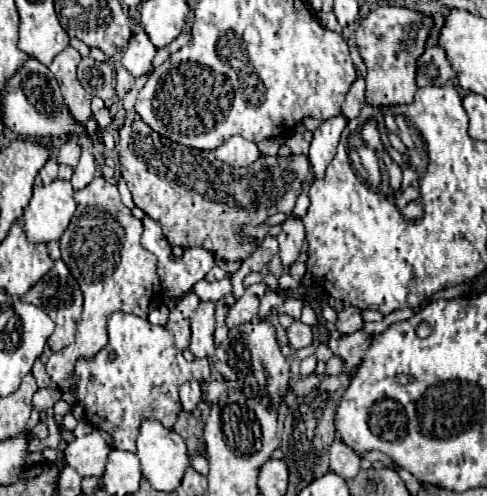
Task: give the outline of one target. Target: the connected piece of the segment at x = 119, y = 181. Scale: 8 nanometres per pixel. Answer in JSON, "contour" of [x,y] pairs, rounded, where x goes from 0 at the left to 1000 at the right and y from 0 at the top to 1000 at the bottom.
{"contour":[[[238,349],[234,353],[234,361],[238,361],[238,373],[242,373],[242,385],[246,385],[246,393],[251,393],[251,409],[259,413],[259,417],[275,417],[275,405],[271,405],[271,393],[267,393],[267,385],[263,385],[263,377],[259,377],[259,369],[255,369],[255,361],[246,357],[246,349]]]}

